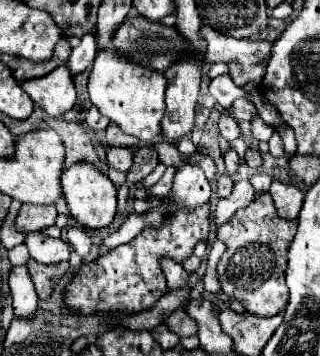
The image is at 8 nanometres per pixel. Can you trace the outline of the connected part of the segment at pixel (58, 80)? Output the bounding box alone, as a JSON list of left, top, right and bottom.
[20,66,76,116]

